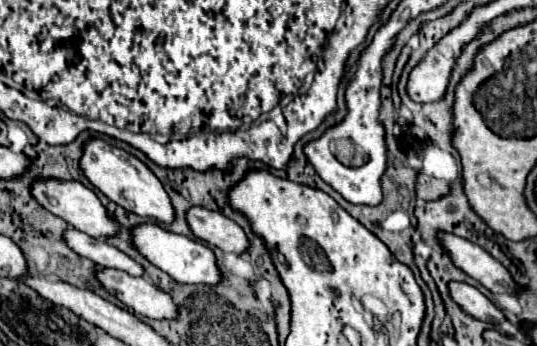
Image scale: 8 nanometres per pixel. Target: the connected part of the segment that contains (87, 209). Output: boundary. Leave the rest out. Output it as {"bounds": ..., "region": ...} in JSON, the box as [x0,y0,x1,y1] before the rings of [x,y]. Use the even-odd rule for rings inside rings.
{"bounds":[30,178,116,238],"region":[[[40,178],[32,182],[30,188],[32,196],[36,198],[36,202],[40,206],[44,206],[48,212],[52,212],[54,216],[60,216],[62,220],[66,220],[70,226],[74,226],[76,230],[94,236],[94,238],[106,238],[116,234],[116,222],[112,222],[106,214],[106,208],[100,204],[98,196],[84,184],[74,182],[74,180],[58,180],[58,178]]]}

